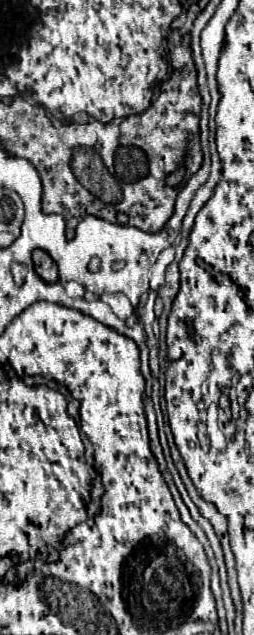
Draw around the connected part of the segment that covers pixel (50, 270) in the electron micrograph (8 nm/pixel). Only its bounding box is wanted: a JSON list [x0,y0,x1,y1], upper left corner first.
[33,249,57,283]

